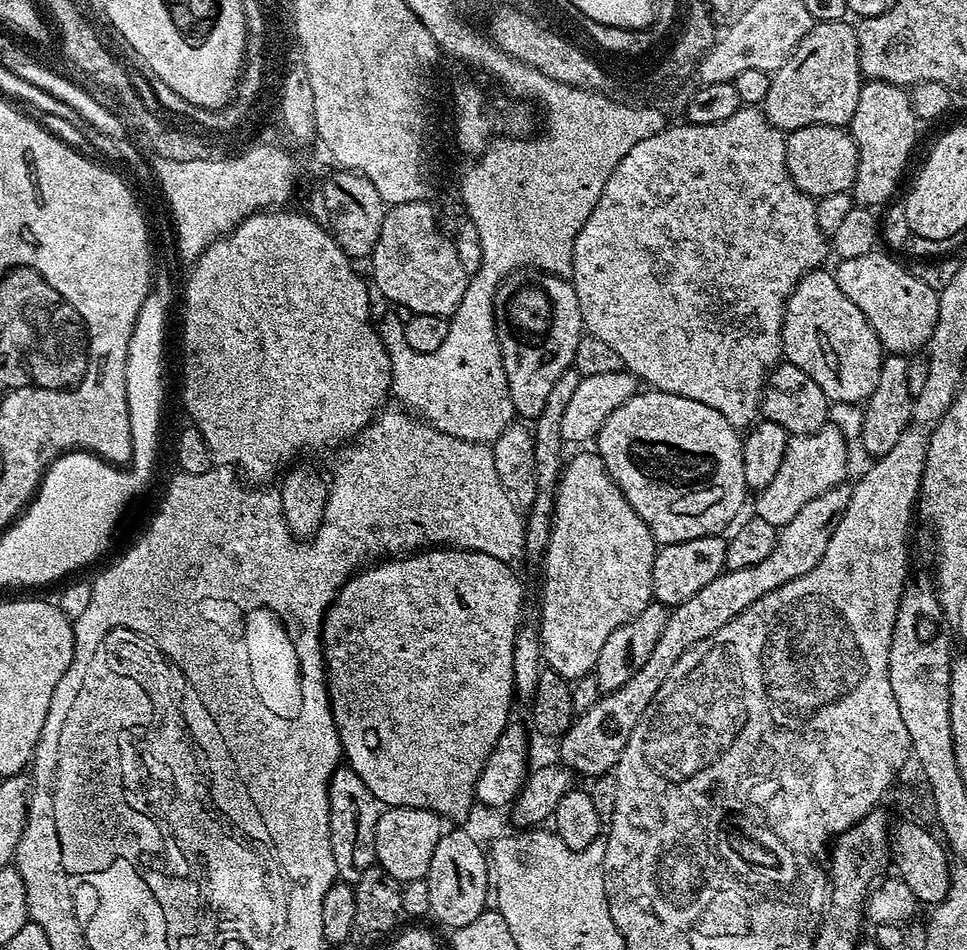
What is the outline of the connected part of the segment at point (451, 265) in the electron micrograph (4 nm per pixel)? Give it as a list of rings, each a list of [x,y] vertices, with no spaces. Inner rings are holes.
[[[419,200],[418,202],[393,204],[385,211],[382,234],[378,234],[378,242],[370,257],[370,263],[372,263],[370,280],[375,291],[377,293],[380,291],[390,303],[397,304],[397,306],[392,305],[397,309],[409,308],[407,310],[409,313],[418,316],[434,314],[448,318],[462,302],[462,294],[466,294],[470,276],[462,270],[462,262],[458,262],[458,250],[453,237],[444,236],[443,230],[436,225],[436,216],[432,213],[430,205],[431,203]]]

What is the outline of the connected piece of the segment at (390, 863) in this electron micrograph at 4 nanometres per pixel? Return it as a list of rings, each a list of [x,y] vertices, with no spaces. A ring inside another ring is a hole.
[[[385,807],[374,830],[376,864],[386,870],[390,878],[401,882],[425,879],[430,870],[430,858],[434,858],[434,849],[446,831],[444,824],[442,817],[430,810]]]

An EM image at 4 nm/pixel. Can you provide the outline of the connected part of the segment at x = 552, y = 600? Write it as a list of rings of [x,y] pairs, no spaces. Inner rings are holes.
[[[588,450],[577,451],[580,453],[563,465],[559,487],[556,489],[552,532],[542,556],[544,602],[540,606],[540,620],[538,619],[542,660],[551,671],[569,682],[589,675],[595,669],[598,654],[602,654],[606,638],[610,638],[618,626],[630,622],[634,614],[642,614],[642,610],[653,603],[652,571],[658,547],[646,522],[638,518],[622,490],[604,469],[599,452],[584,451]]]

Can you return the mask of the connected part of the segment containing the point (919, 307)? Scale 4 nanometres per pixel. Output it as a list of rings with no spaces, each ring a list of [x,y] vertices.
[[[877,250],[870,254],[862,254],[862,258],[850,258],[849,260],[840,260],[837,268],[834,268],[834,275],[842,294],[866,314],[866,322],[878,334],[880,344],[888,354],[916,354],[916,352],[925,347],[934,334],[934,326],[938,322],[939,314],[939,295],[925,282],[919,280],[912,273],[911,267],[899,264],[896,260],[891,260],[888,256],[883,256],[883,251]]]

